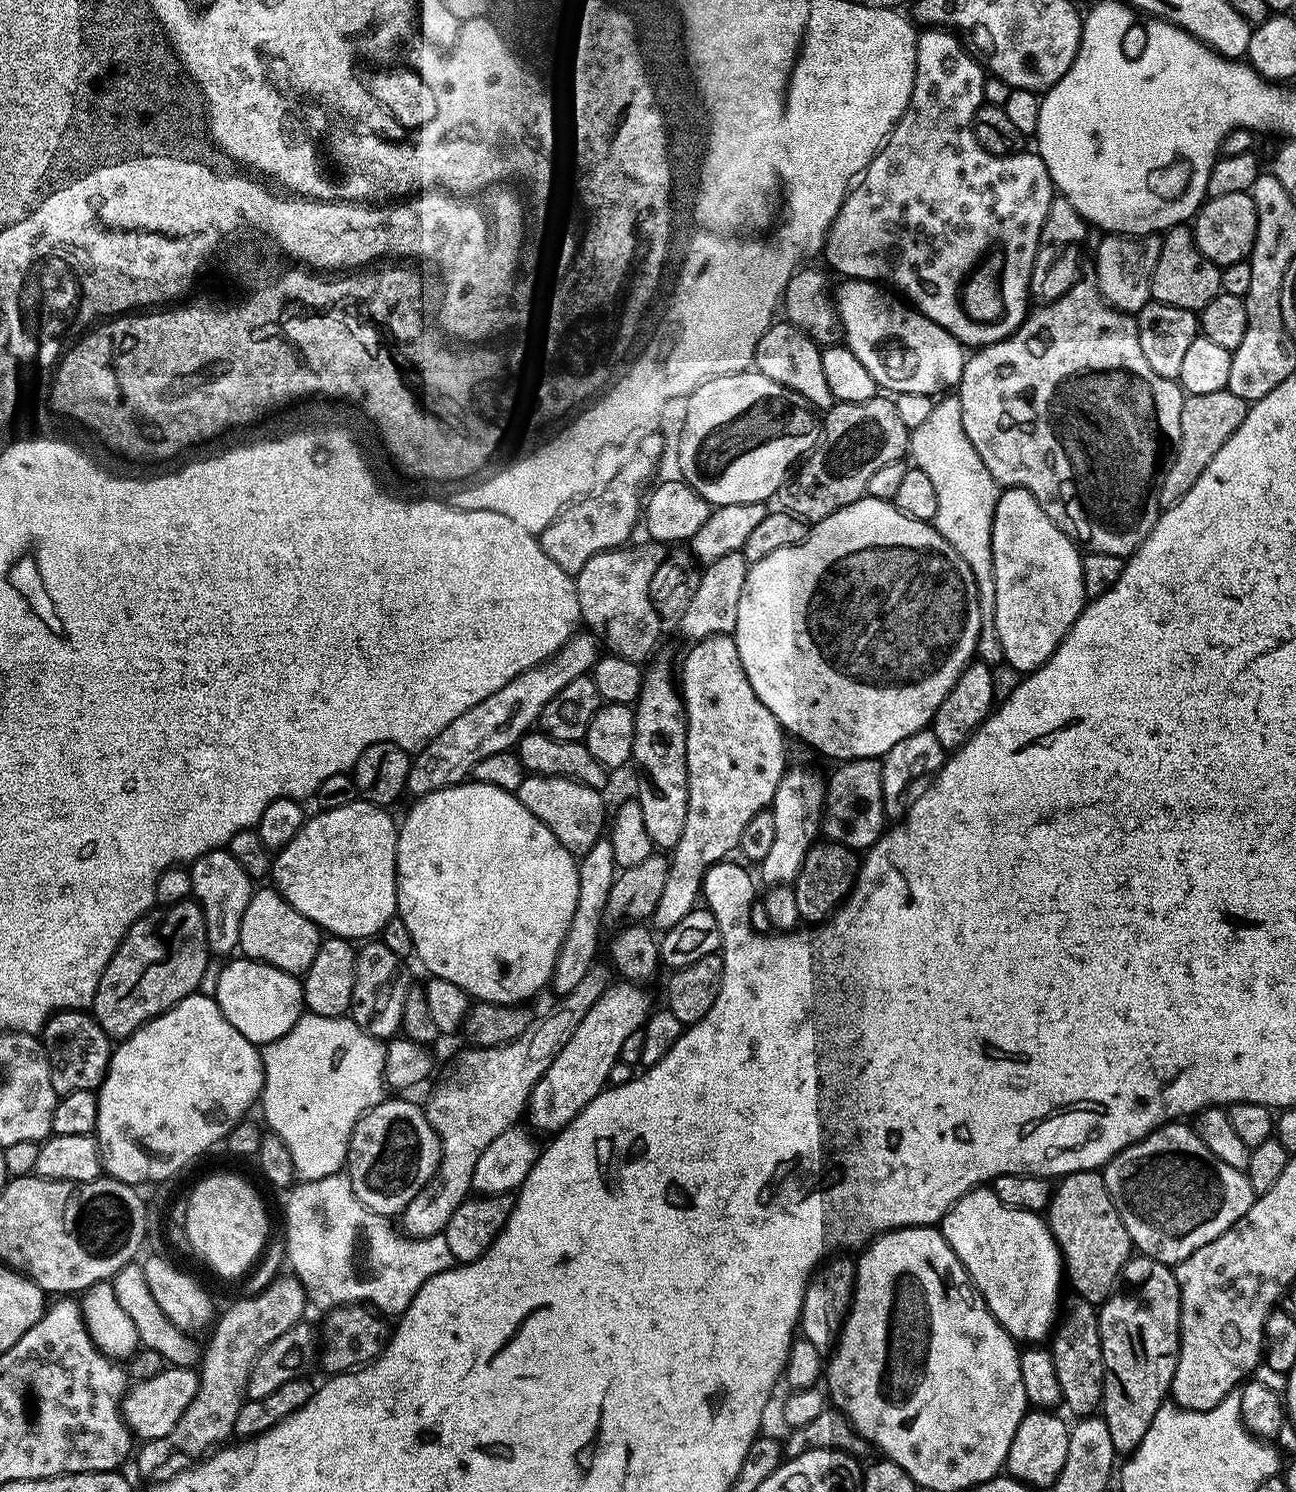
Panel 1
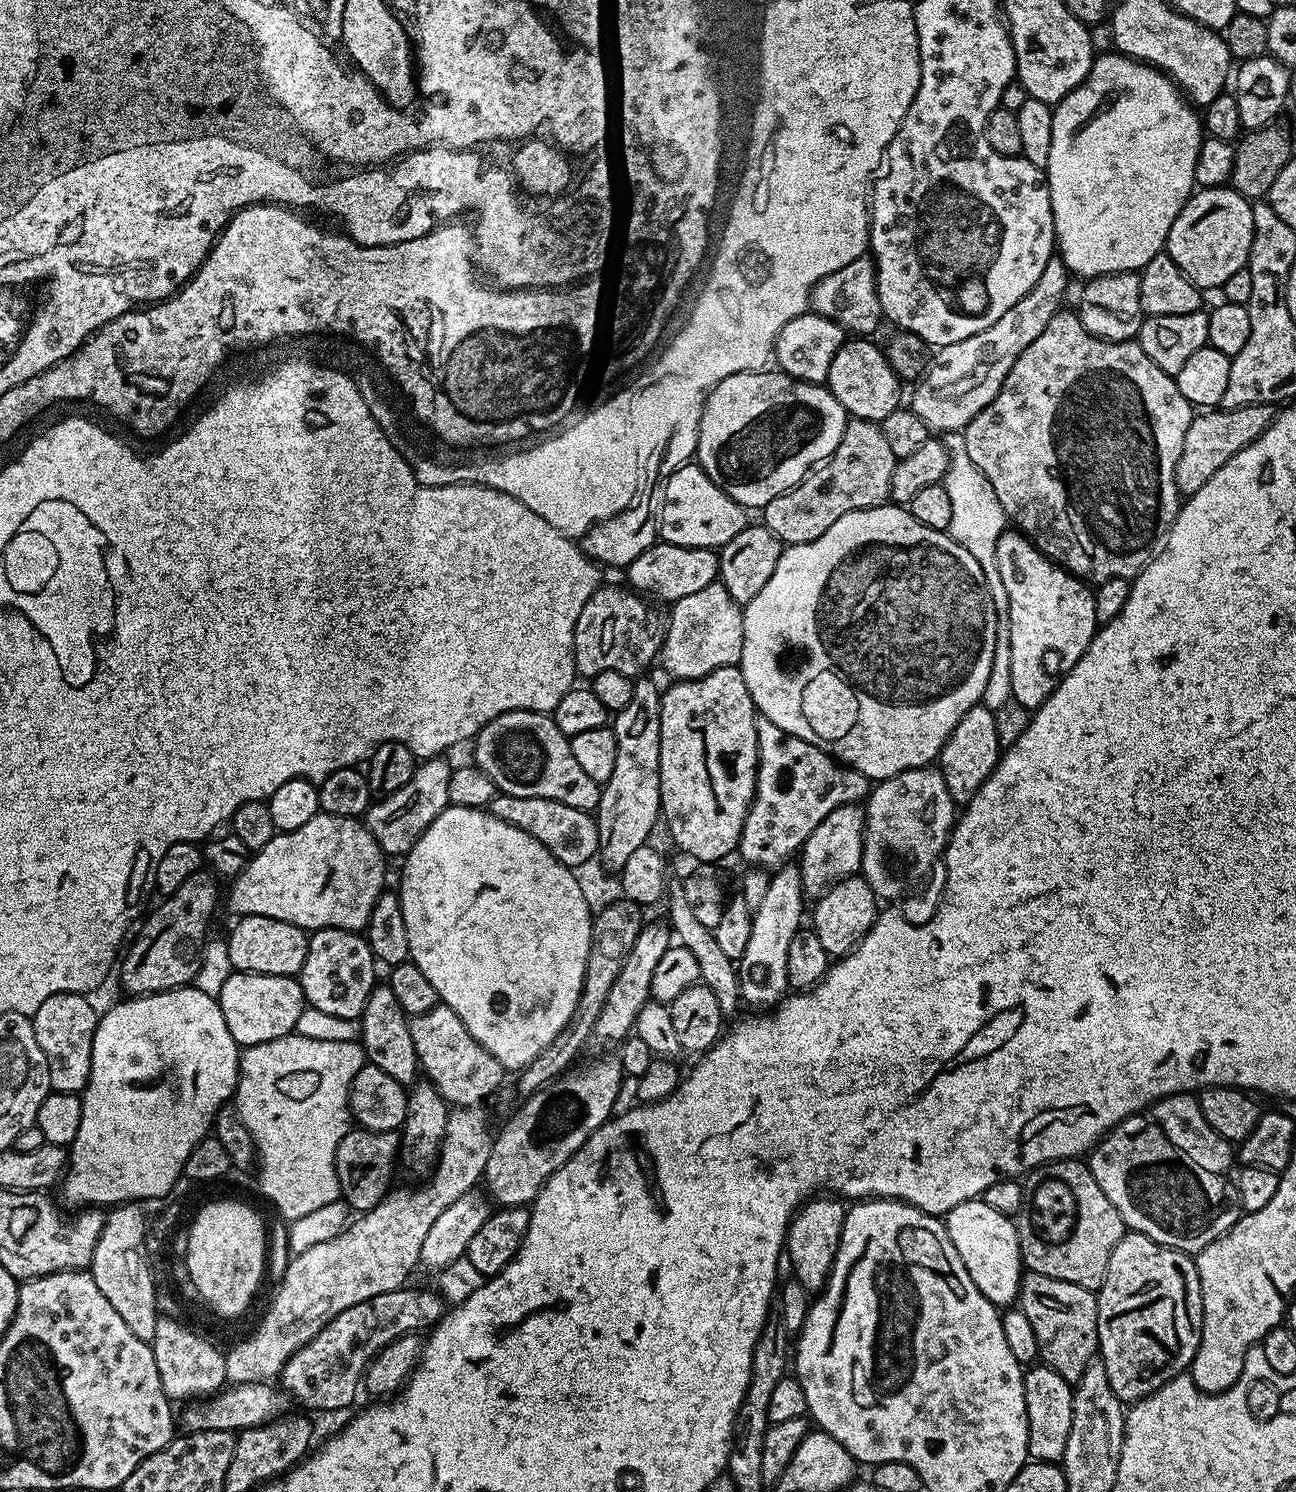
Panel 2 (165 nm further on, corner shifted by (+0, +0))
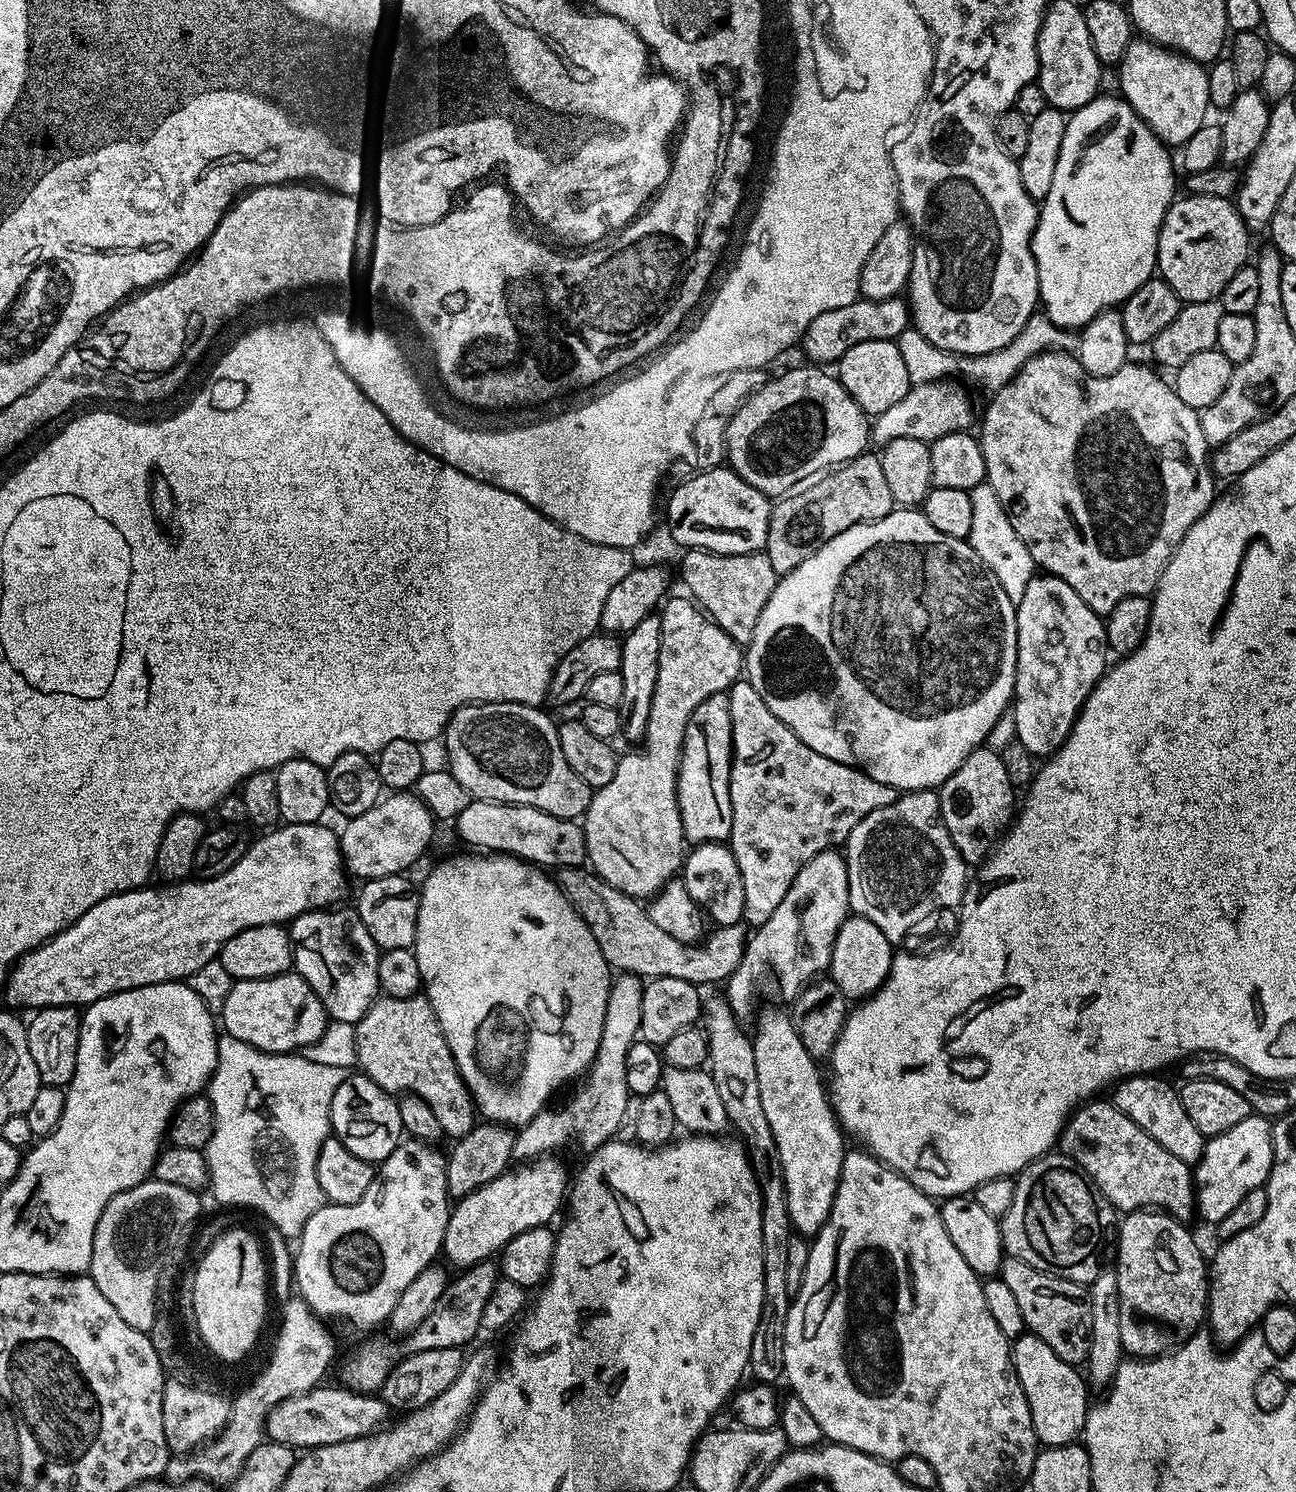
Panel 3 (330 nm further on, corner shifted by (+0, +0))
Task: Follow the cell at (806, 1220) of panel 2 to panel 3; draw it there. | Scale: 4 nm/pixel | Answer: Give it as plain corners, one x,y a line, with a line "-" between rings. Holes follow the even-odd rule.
762,1008
760,1017
759,1012
755,1017
756,1032
751,1033
758,1095
762,1097
766,1122
770,1122
770,1134
774,1134
790,1222
801,1237
812,1238
830,1218
842,1174
846,1136
832,1109
825,1077
820,1077
817,1061
802,1046
791,1015
785,1009
783,1012
780,1008

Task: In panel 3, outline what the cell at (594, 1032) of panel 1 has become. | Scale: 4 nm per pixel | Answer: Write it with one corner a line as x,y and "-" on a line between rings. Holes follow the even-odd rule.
545,1154
535,1160
517,1163
498,1178
486,1182
486,1186
459,1197
448,1214
443,1259
448,1259
456,1270
467,1270
495,1257
510,1238
518,1238
518,1234
525,1230
551,1225
556,1211
565,1207
570,1192
570,1172
568,1176
563,1162
556,1158

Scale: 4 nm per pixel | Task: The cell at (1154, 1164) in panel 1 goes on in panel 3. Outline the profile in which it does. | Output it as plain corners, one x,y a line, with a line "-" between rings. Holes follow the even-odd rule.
1093,1098
1081,1103
1069,1116
1058,1148
1087,1174
1096,1189
1121,1213
1159,1210
1181,1222
1191,1221
1191,1216
1197,1215
1193,1169
1182,1162
1182,1158
1174,1158
1170,1150
1162,1150
1142,1126
1130,1122
1130,1118
1107,1099

